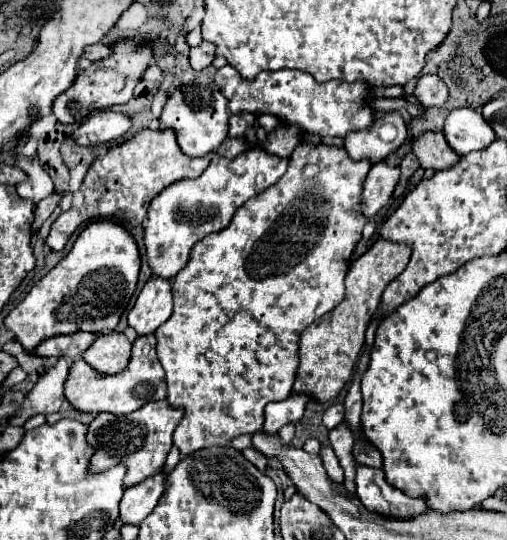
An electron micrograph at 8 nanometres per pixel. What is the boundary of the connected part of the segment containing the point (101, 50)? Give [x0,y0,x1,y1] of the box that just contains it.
[85,43,111,61]

